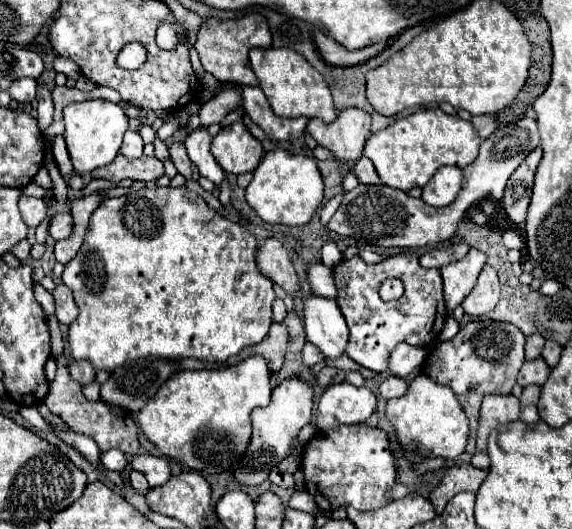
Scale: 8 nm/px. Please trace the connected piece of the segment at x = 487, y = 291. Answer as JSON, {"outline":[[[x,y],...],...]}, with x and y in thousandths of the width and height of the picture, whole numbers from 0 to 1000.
{"outline":[[[850,499],[843,507],[839,522],[836,522],[832,541],[811,563],[808,582],[811,582],[815,594],[836,601],[836,597],[846,597],[850,590],[864,586],[867,575],[871,575],[871,567],[874,567],[874,533],[871,533],[871,522],[867,522],[867,510]]]}

